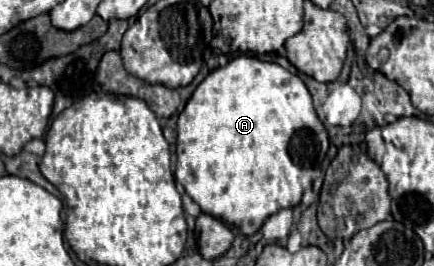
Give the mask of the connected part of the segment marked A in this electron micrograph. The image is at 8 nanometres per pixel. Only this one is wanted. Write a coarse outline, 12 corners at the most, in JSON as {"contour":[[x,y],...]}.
{"contour":[[241,54],[178,115],[174,176],[253,235],[329,149],[305,83]]}

